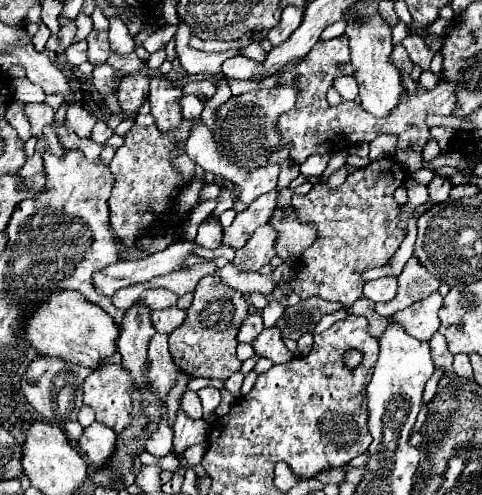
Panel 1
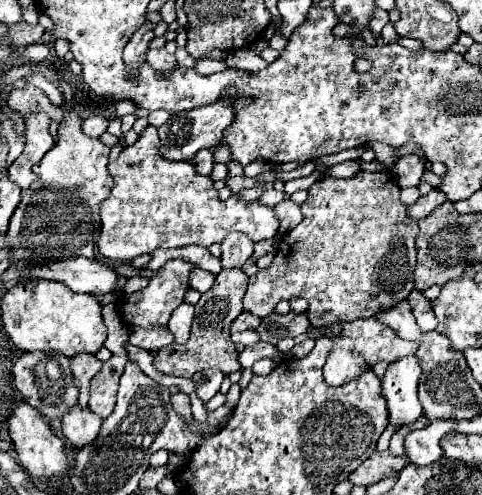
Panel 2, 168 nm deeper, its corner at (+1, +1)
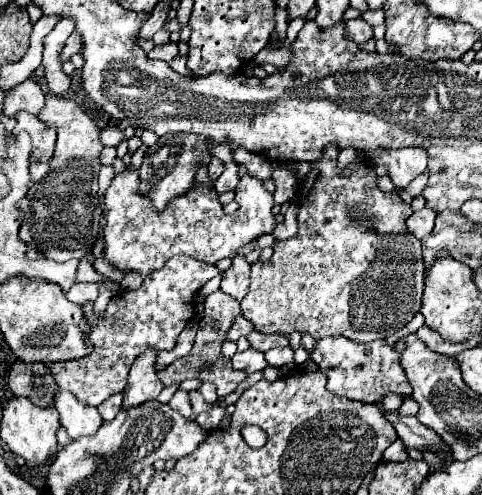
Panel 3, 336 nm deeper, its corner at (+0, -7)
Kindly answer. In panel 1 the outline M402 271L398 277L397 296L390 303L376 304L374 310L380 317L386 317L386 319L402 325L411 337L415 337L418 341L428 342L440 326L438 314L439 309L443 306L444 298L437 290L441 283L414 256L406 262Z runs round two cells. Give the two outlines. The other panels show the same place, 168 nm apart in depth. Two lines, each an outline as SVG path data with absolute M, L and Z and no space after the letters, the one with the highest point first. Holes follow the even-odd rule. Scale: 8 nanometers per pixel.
M414 256L406 262L402 271L398 277L398 292L394 300L374 306L374 310L380 317L390 319L397 311L402 311L412 303L418 303L437 292L441 285L440 281L429 273Z
M435 292L418 303L394 313L390 320L406 329L408 335L418 341L428 342L438 331L440 319L439 309L443 306L443 297Z

